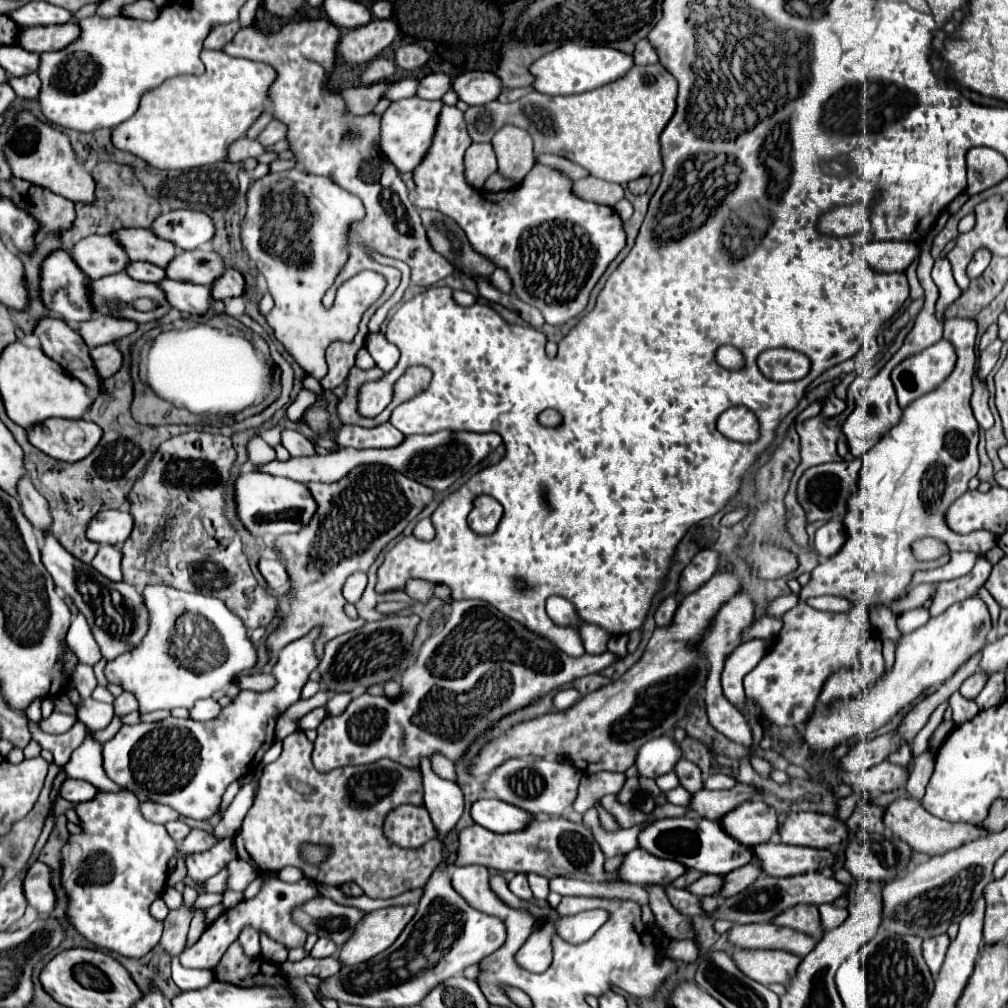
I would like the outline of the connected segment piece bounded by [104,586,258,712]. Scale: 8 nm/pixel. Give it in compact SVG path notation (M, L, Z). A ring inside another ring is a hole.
M146 586L142 596L144 596L144 604L150 612L150 618L152 618L152 606L176 606L176 608L188 606L188 608L196 608L196 612L190 612L190 614L202 616L208 622L208 632L198 630L198 634L196 634L198 642L202 642L202 644L198 644L198 654L194 656L192 662L200 662L200 674L182 666L170 648L172 638L176 634L178 620L184 614L188 614L188 610L186 612L170 610L170 612L162 612L160 618L154 616L144 642L140 646L136 646L132 652L126 652L106 664L104 672L106 672L108 682L120 684L124 690L134 692L140 702L140 712L154 712L160 708L172 710L178 706L194 708L196 700L212 696L214 690L226 688L240 672L252 670L256 666L258 654L256 654L256 646L252 644L252 640L248 636L248 628L218 598L190 594L190 592L170 588L170 586ZM208 608L212 608L212 612L208 612Z

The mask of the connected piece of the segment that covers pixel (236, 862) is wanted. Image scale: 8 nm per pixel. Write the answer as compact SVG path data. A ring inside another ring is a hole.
M240 858L230 860L226 870L228 870L228 880L226 880L226 888L228 890L244 892L244 888L256 878L256 870L248 862L244 862Z

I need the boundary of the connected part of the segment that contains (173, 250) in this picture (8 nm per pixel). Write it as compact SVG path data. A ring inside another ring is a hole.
M130 228L130 230L118 230L114 236L126 248L130 260L144 260L164 268L168 266L168 262L172 262L172 256L178 254L178 248L172 246L172 242L156 238L152 230Z

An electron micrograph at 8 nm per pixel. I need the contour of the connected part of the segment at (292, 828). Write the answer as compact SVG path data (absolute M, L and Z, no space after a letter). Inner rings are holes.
M294 732L286 736L284 750L280 758L264 768L264 774L260 778L260 790L256 794L256 800L248 814L244 816L242 828L238 832L238 842L248 852L248 862L260 870L260 872L280 872L286 866L300 868L304 878L316 882L316 884L328 884L328 886L342 886L344 882L356 882L366 896L370 898L392 898L406 890L420 888L428 882L432 876L432 870L438 868L438 864L444 860L444 846L440 840L432 840L416 850L400 850L398 846L390 844L382 834L382 822L388 810L400 806L400 804L422 804L422 776L418 770L408 770L392 760L378 760L374 764L366 766L344 766L336 768L332 772L320 774L312 766L312 742L304 736L304 732ZM302 842L320 842L330 844L332 854L330 858L320 866L312 868L308 864L302 864L298 850Z

